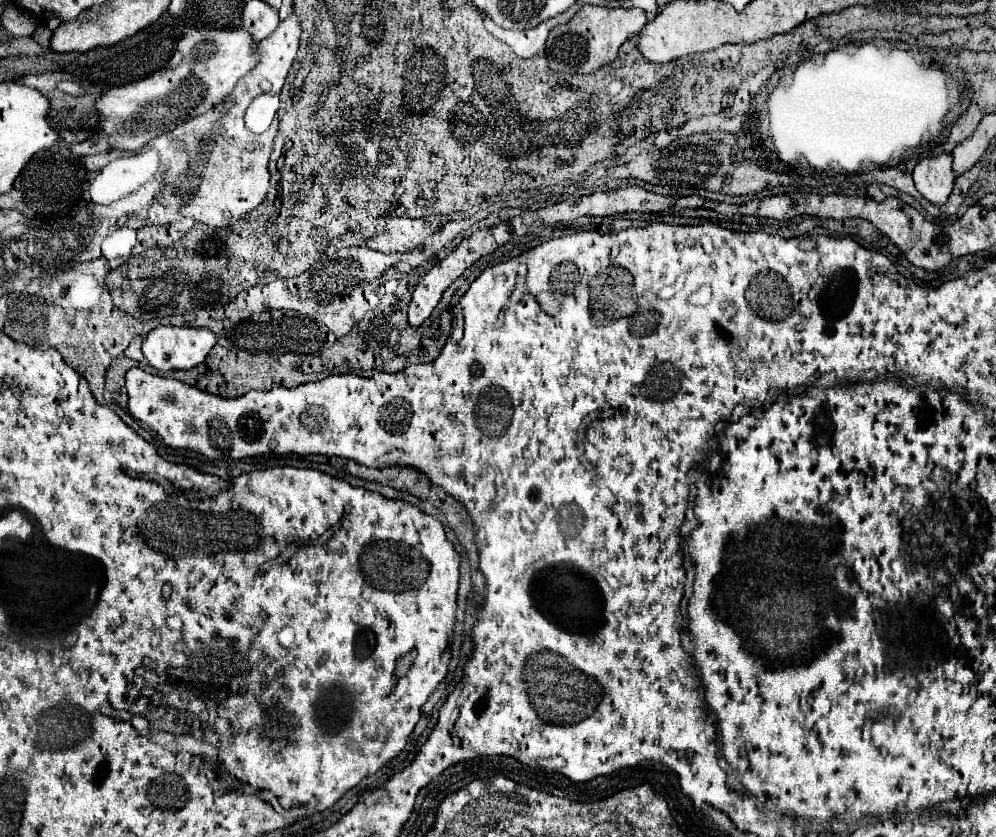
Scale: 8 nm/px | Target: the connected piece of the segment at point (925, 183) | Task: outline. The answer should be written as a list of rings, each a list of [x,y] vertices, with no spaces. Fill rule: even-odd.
[[[940,153],[936,157],[922,157],[914,167],[916,189],[934,205],[944,205],[954,187],[952,155]]]

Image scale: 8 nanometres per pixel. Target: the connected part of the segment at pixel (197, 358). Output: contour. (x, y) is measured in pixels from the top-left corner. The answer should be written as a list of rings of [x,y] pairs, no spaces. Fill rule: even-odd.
[[[156,327],[142,343],[142,353],[150,367],[158,371],[192,369],[200,365],[216,343],[210,329]]]

